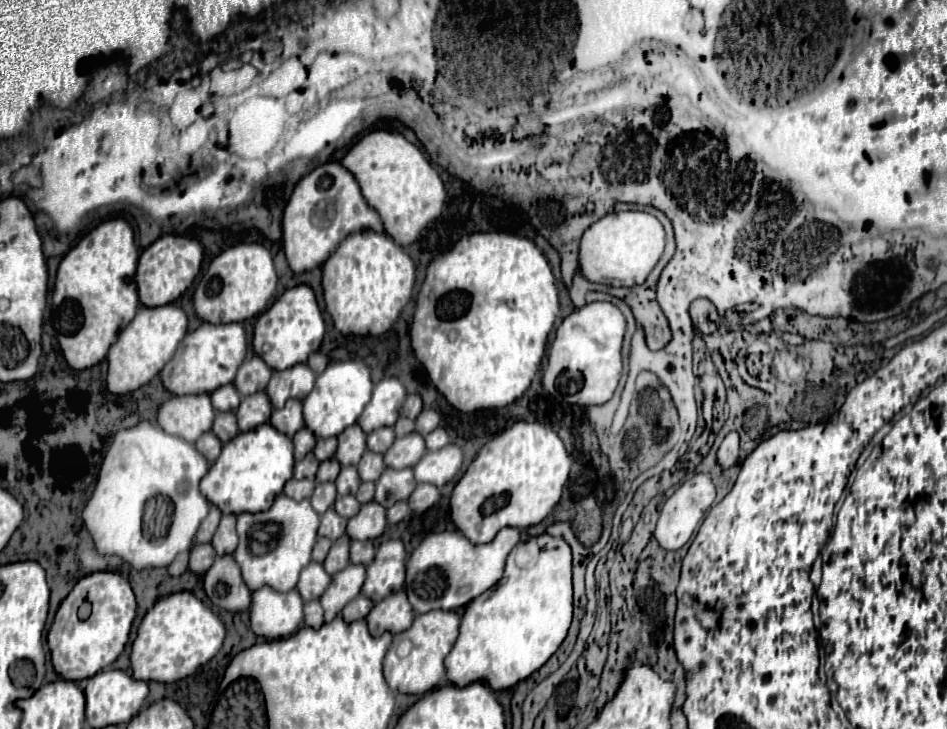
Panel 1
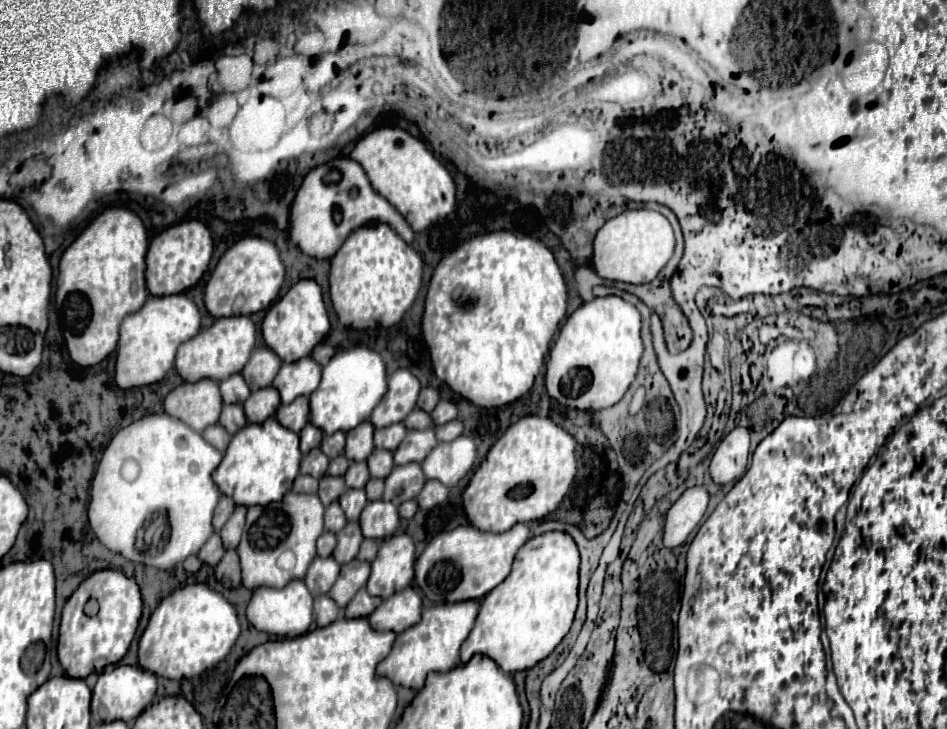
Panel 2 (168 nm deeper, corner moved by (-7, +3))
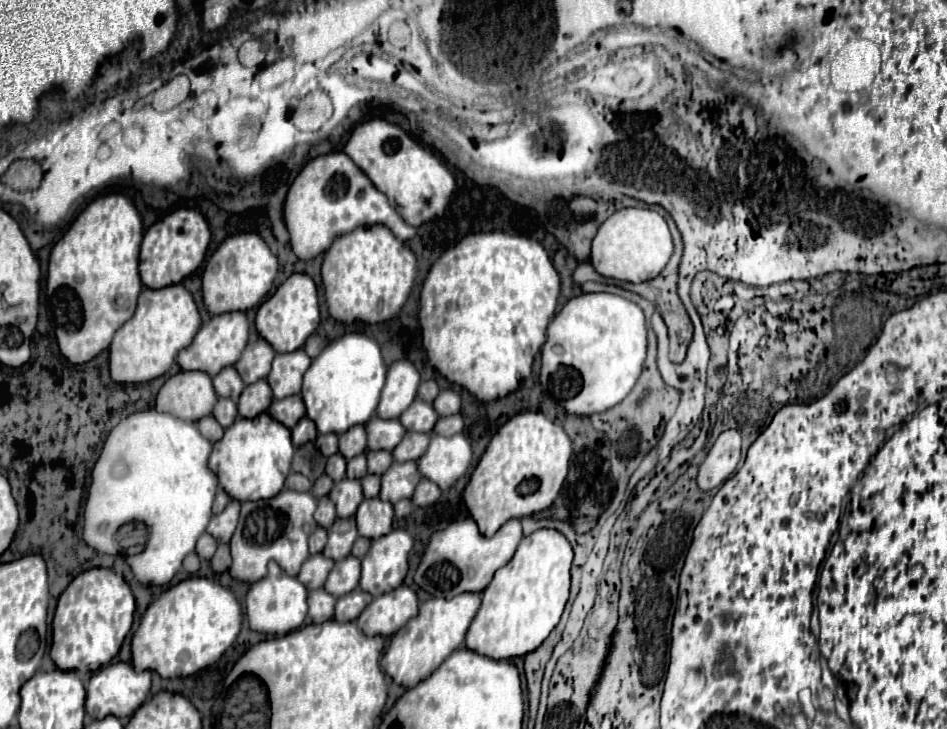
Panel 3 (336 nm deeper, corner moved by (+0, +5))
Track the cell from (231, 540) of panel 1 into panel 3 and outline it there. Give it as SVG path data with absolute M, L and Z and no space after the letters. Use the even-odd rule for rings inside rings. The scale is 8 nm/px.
M231 500L221 514L217 514L217 516L211 518L211 522L207 526L207 532L217 542L225 544L225 542L231 540L231 536L233 536L233 532L237 528L237 520L239 520L239 502Z

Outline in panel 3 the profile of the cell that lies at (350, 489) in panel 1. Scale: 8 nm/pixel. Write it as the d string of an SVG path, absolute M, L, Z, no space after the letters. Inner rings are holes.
M359 454L351 460L347 460L347 478L363 478L367 474L365 454Z

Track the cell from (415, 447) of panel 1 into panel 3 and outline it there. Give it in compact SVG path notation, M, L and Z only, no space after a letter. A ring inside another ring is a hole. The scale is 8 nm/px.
M405 432L403 440L393 450L393 460L401 462L401 460L417 460L417 458L421 458L423 452L429 446L429 440L431 440L429 434L423 434L423 432Z

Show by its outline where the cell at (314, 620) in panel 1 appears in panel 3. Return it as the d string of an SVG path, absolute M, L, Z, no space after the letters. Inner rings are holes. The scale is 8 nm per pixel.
M319 588L317 592L311 590L309 592L309 600L307 600L311 620L315 624L321 624L325 620L331 620L333 618L333 610L335 610L335 602L337 600L329 592L325 592L323 588Z

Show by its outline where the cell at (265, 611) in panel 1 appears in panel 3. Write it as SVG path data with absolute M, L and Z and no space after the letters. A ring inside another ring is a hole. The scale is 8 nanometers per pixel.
M269 562L269 574L263 580L251 584L245 604L247 604L249 626L253 630L263 632L263 634L283 636L283 634L289 634L291 630L297 630L305 622L307 590L295 576L289 576L275 562Z

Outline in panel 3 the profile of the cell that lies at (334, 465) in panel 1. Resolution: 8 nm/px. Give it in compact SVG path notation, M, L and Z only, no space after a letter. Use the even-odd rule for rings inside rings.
M333 454L327 458L327 468L325 468L325 474L331 476L335 482L343 480L345 478L345 464L347 460L341 456L341 454Z

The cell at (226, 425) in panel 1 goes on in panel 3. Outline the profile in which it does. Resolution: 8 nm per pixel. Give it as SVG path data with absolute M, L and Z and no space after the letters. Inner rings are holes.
M219 398L215 408L213 408L213 416L223 428L227 428L237 418L237 404L233 400L229 400L229 398Z

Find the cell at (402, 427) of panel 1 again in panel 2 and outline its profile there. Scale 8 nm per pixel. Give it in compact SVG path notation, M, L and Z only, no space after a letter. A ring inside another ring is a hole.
M416 408L412 410L412 414L408 414L408 418L404 420L404 426L408 430L426 430L426 428L432 428L432 416L428 412L424 412L422 408Z

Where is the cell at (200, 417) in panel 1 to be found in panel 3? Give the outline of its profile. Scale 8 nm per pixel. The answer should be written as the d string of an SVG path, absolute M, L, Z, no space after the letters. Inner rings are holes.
M179 372L171 376L157 394L157 412L169 412L181 420L197 422L209 416L217 394L205 372Z

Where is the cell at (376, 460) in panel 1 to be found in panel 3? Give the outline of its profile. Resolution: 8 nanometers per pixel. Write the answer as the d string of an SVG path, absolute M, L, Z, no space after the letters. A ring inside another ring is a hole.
M369 450L367 452L367 470L369 470L369 474L381 476L391 466L391 462L393 462L393 458L391 458L391 452L387 452L387 450L377 450L377 452Z

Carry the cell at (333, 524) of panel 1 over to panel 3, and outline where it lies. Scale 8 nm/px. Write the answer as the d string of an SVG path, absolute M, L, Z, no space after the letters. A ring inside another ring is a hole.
M323 496L317 504L317 512L315 512L315 520L321 528L331 528L331 524L335 522L337 514L335 514L335 504L329 500L329 496Z

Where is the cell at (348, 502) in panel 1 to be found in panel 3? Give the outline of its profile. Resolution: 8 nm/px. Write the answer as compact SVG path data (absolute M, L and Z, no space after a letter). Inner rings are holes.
M343 478L341 482L335 484L335 504L337 504L337 516L339 518L353 516L357 506L361 504L361 500L363 500L363 492L361 492L359 480Z

